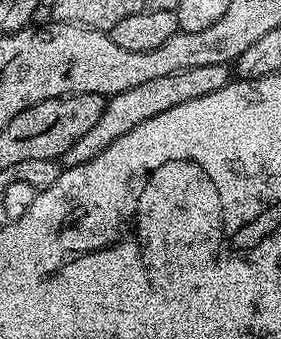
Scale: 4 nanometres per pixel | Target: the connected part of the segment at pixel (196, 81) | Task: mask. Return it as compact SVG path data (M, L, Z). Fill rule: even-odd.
M203 64L203 68L191 68L183 72L171 72L171 76L158 76L156 80L147 80L147 84L139 84L136 88L127 88L127 92L112 95L105 103L103 116L95 123L95 128L79 136L67 148L63 156L66 167L87 164L87 160L95 160L99 152L111 148L119 136L127 136L131 128L143 124L143 120L151 120L151 116L159 116L167 112L167 108L179 108L179 104L187 104L187 100L199 100L199 96L211 96L211 92L219 92L231 80L229 66L223 64Z

